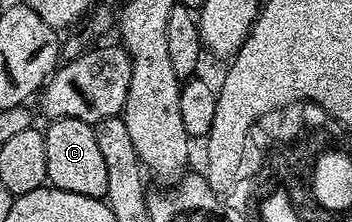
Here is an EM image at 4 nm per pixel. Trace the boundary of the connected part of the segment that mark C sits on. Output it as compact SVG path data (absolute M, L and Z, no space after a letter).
M57 118L48 126L43 135L47 182L56 190L102 199L107 193L109 172L105 172L105 156L97 145L94 125L85 120Z

